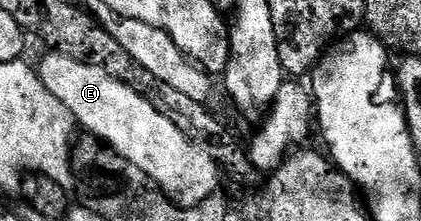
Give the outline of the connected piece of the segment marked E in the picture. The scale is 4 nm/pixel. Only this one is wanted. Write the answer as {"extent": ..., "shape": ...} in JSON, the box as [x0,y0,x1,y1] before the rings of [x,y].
{"extent":[39,51,219,205],"shape":[[[49,51],[45,55],[39,64],[43,87],[47,87],[63,107],[67,107],[74,122],[80,128],[82,125],[86,134],[100,139],[123,155],[123,159],[135,163],[139,171],[146,173],[179,205],[198,205],[203,199],[214,196],[218,190],[219,166],[206,152],[195,147],[166,116],[159,115],[144,95],[137,94],[99,67],[91,67],[57,52]]]}

